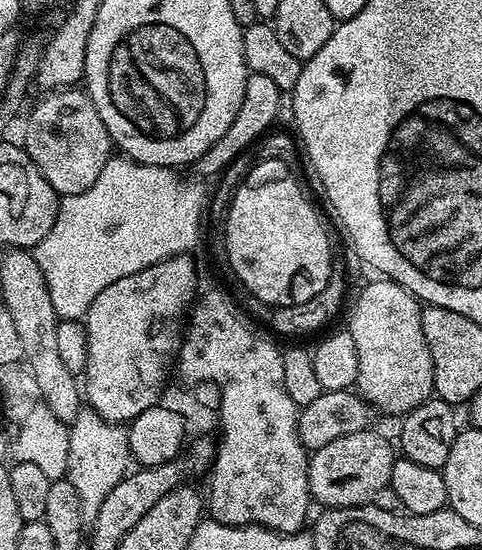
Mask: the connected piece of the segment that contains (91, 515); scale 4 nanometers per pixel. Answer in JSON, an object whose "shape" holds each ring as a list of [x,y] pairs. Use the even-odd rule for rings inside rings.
{"shape":[[[90,407],[80,408],[78,417],[70,424],[68,433],[69,454],[66,463],[66,480],[77,490],[81,500],[81,519],[85,527],[97,519],[101,503],[109,496],[109,491],[121,483],[133,465],[126,428],[114,421],[107,421]]]}

